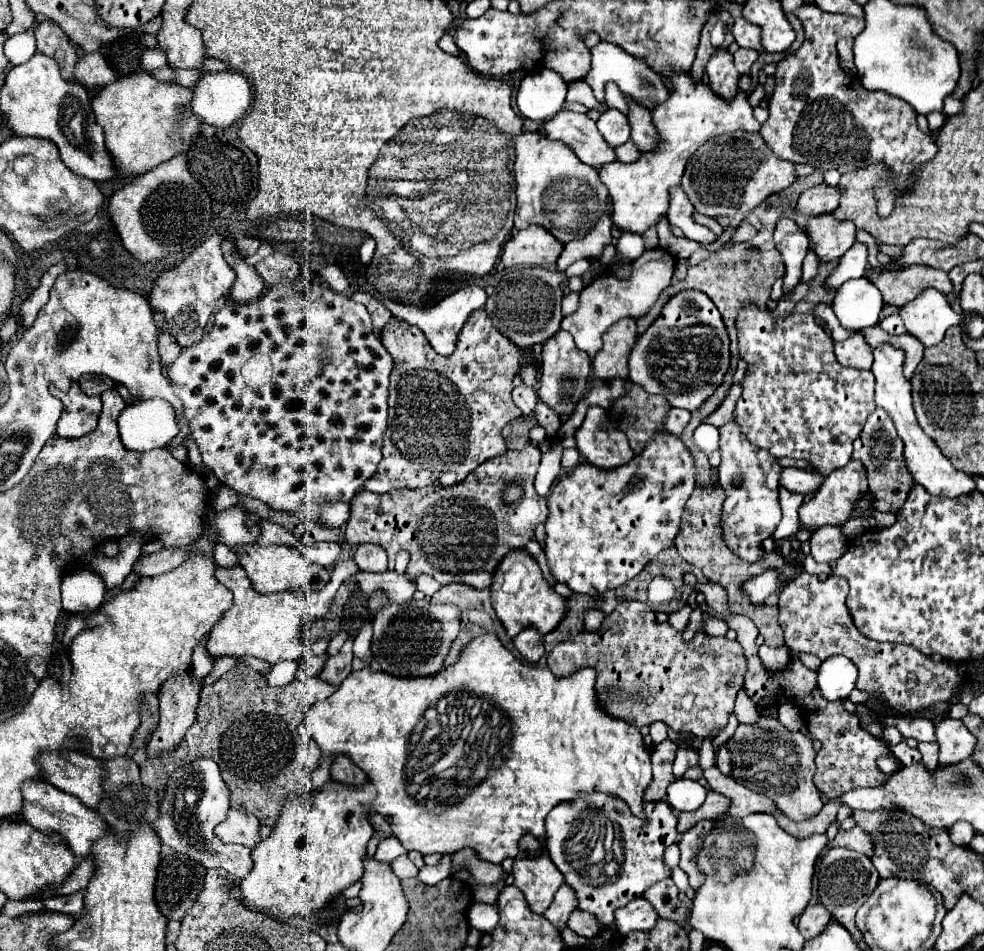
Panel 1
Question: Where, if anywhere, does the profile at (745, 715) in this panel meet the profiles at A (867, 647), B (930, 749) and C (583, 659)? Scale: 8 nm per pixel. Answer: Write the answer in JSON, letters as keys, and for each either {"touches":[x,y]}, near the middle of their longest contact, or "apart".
{"A":"apart","B":"apart","C":{"touches":[735,699]}}

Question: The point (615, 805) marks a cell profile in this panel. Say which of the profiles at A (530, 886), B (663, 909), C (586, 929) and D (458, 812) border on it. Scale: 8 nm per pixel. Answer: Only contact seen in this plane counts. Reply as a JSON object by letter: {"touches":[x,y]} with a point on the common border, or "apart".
{"A":{"touches":[556,867]},"B":{"touches":[654,884]},"C":{"touches":[591,914]},"D":{"touches":[591,793]}}

